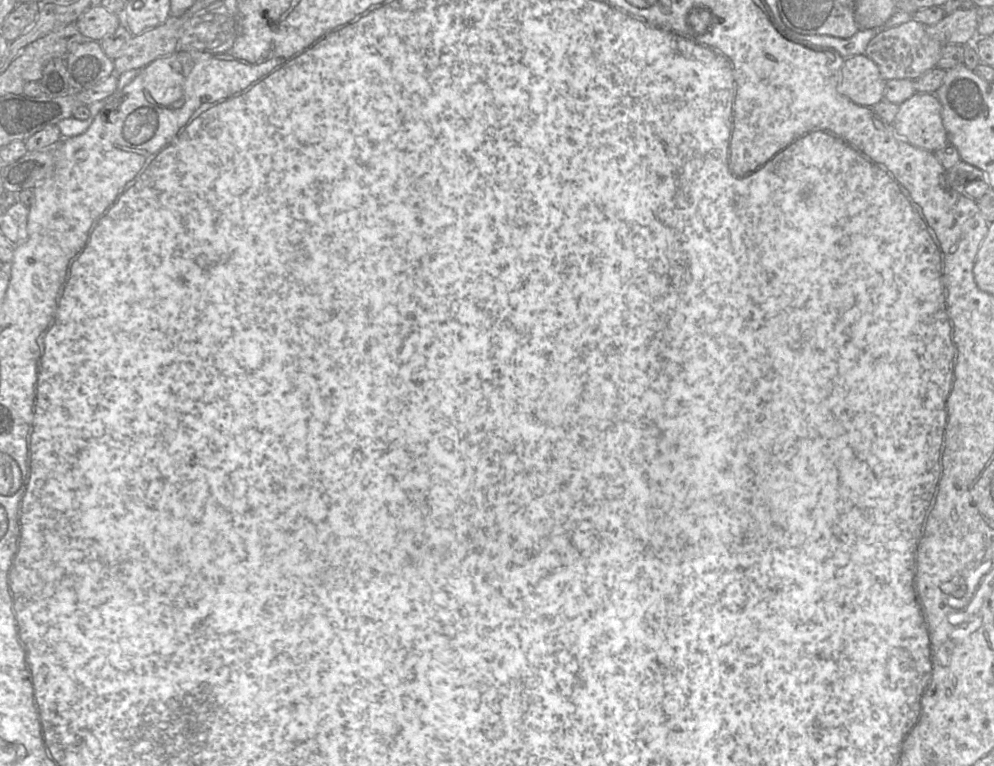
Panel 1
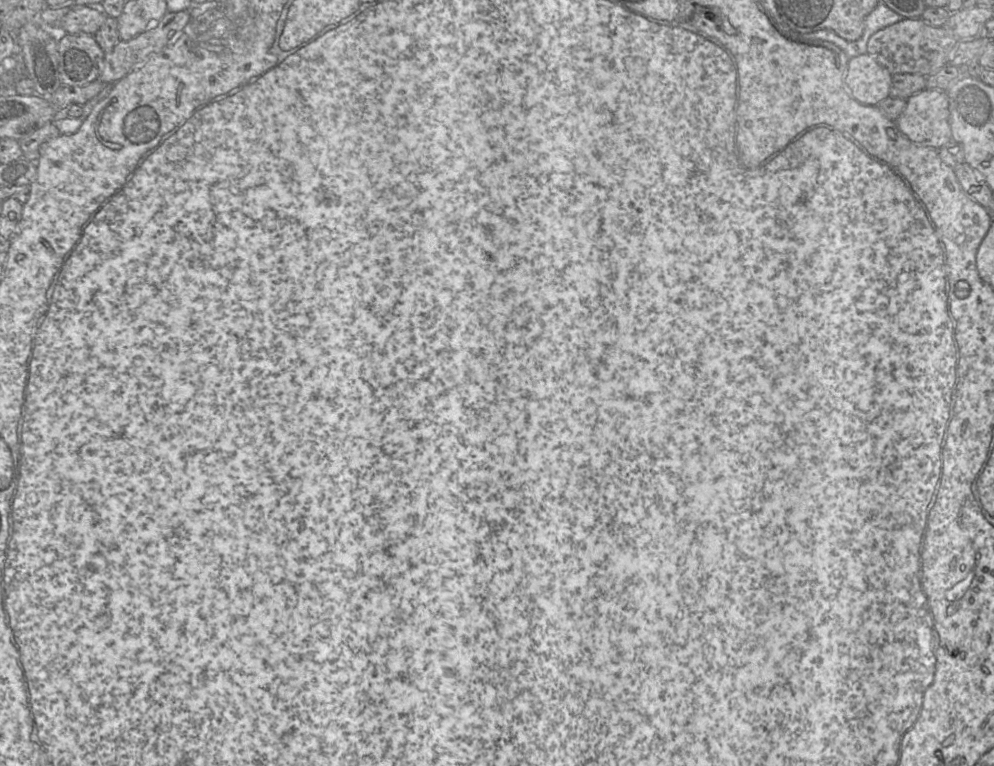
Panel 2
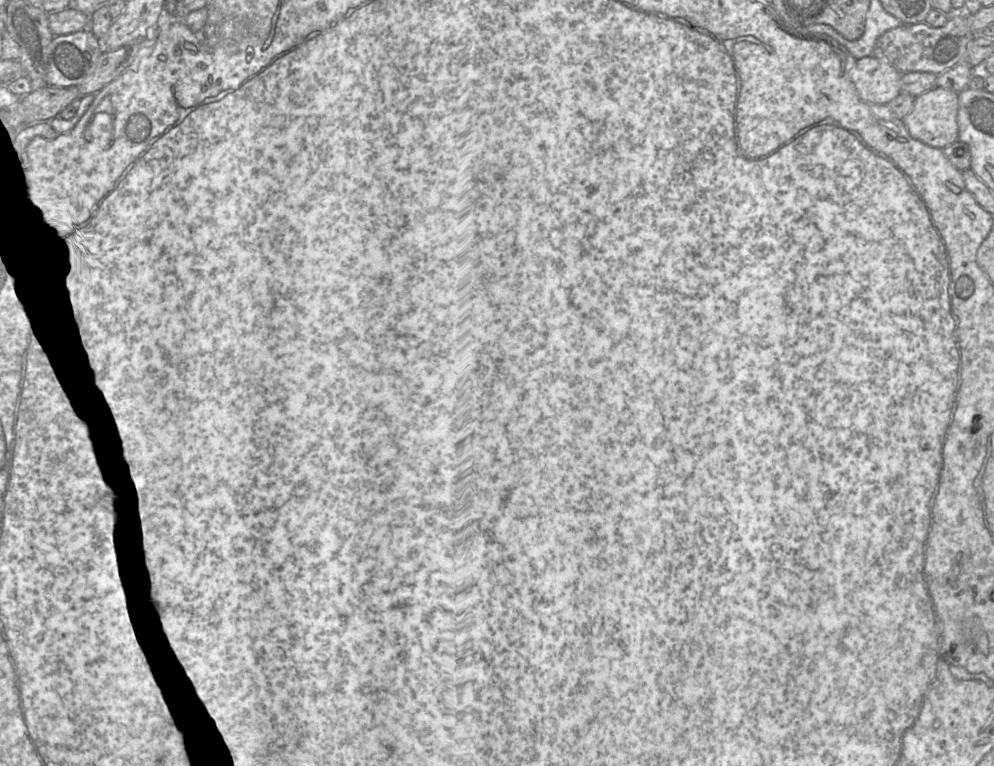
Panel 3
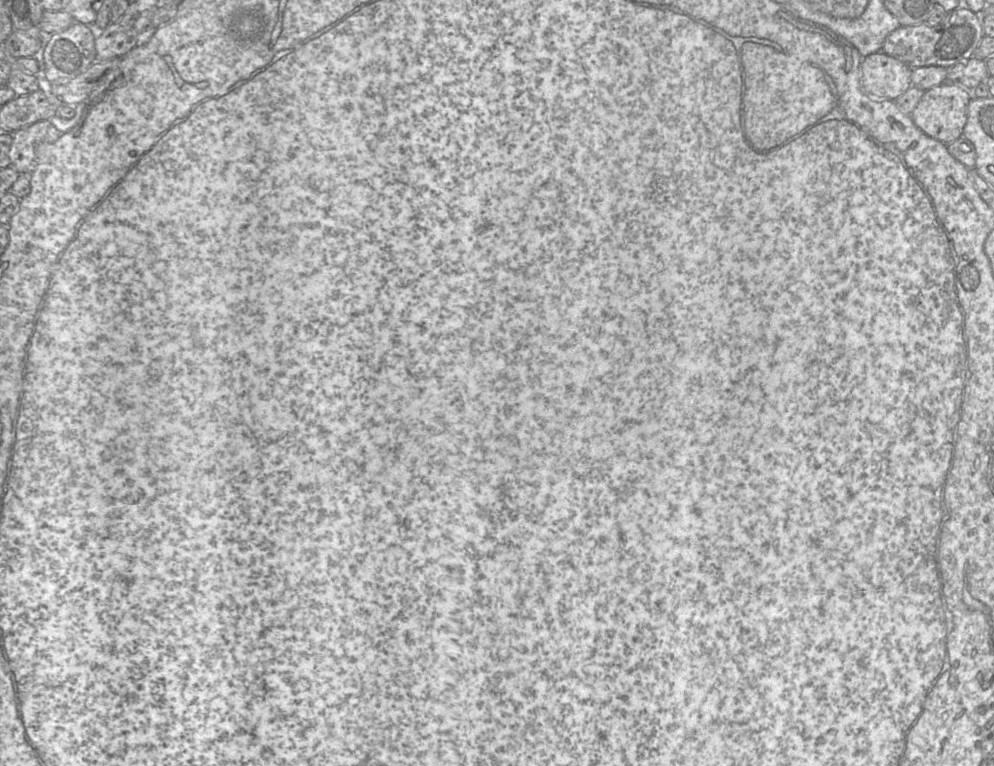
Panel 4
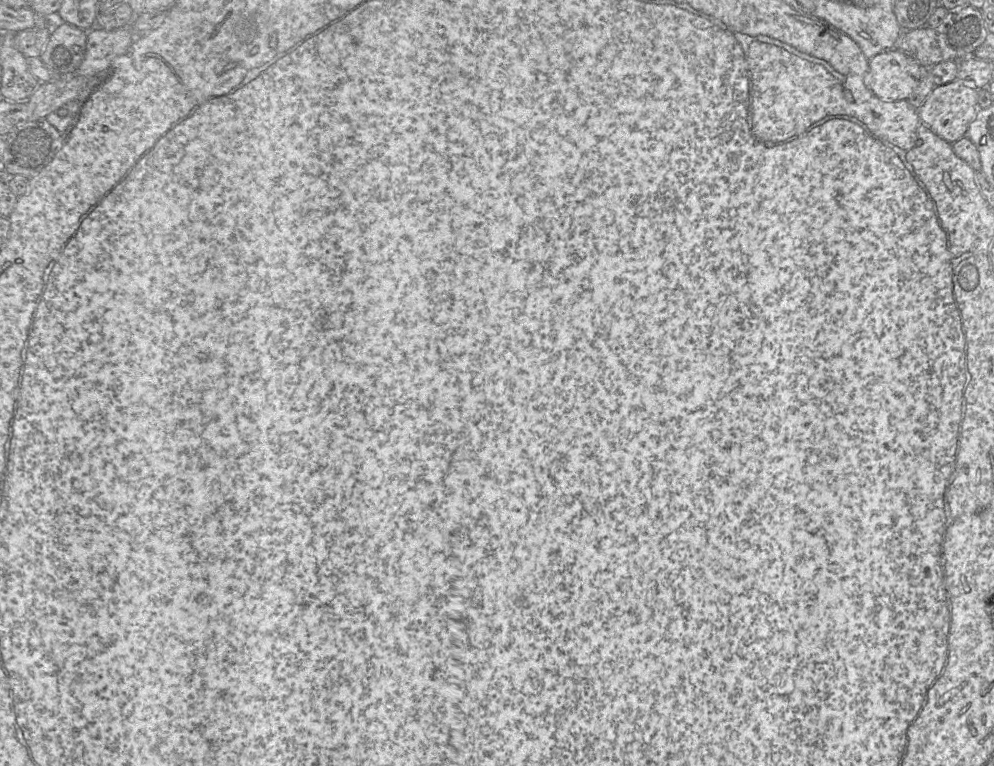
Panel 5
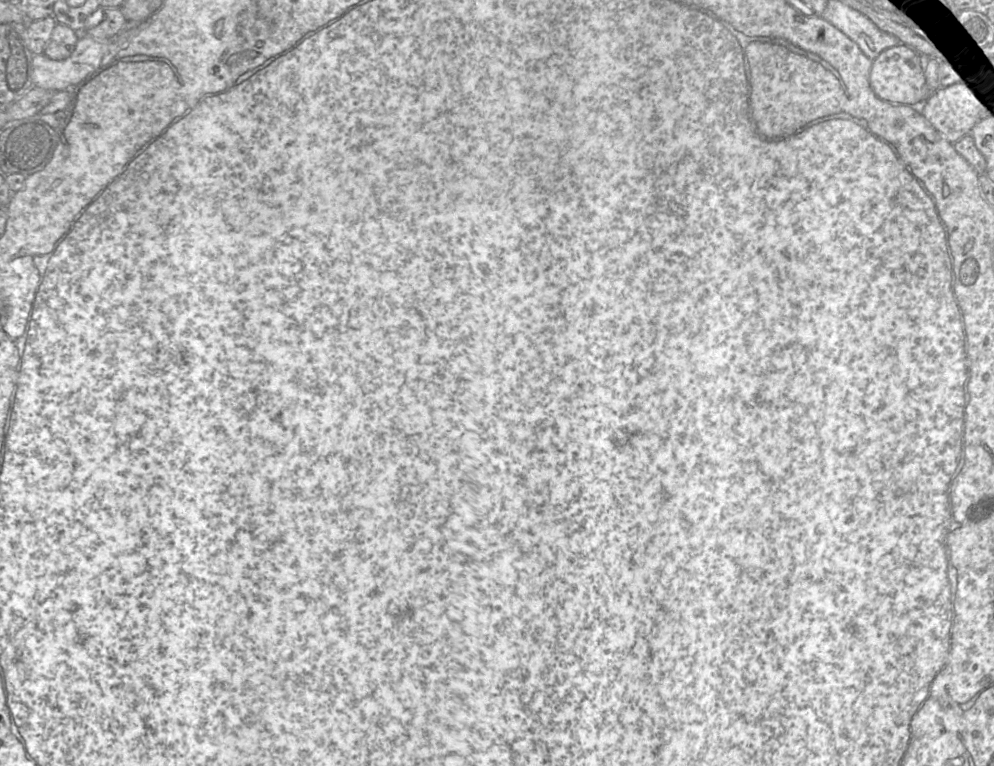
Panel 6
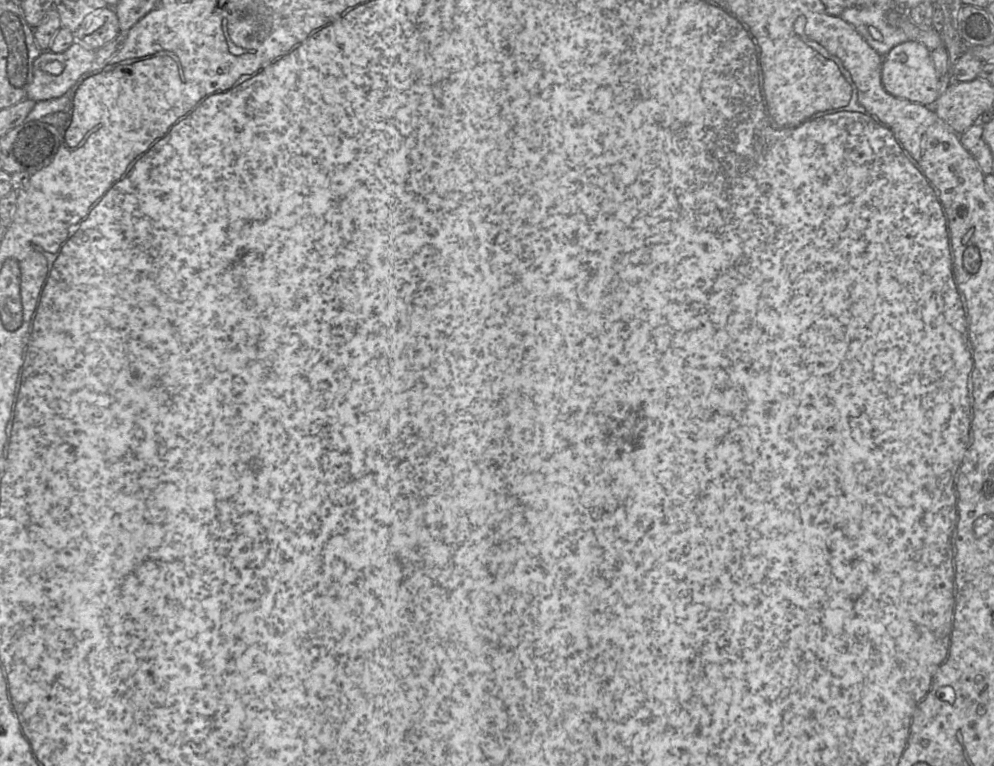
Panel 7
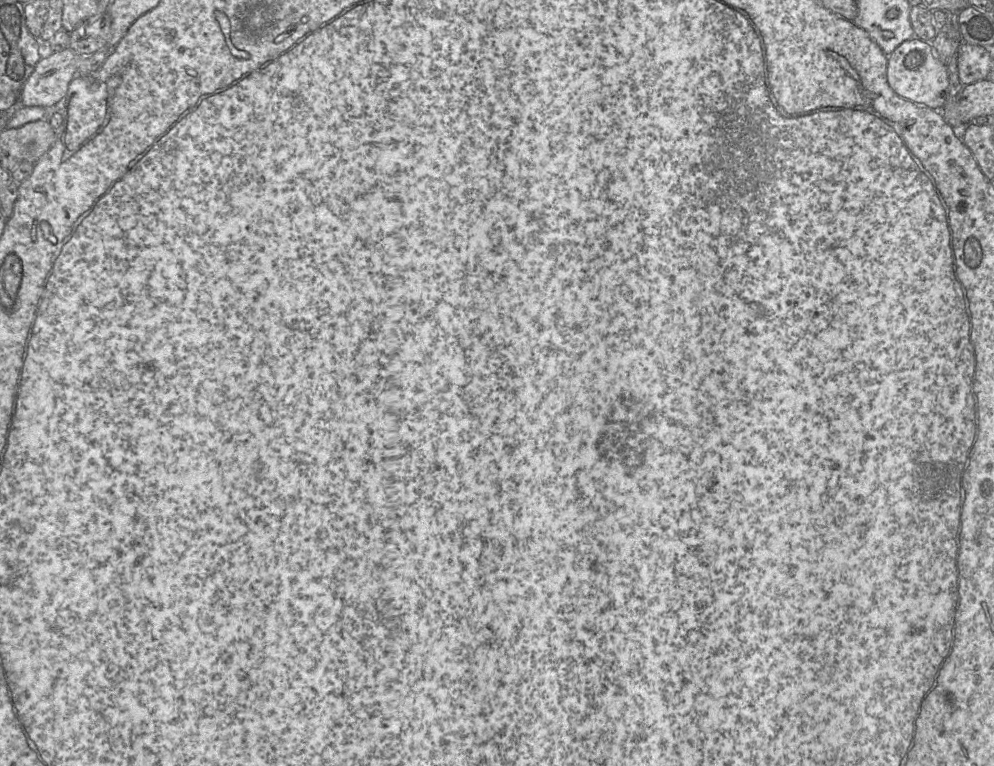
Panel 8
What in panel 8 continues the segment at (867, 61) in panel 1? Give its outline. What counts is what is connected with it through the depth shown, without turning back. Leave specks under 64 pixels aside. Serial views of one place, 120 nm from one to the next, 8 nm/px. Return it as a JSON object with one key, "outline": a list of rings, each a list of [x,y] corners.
{"outline":[[[916,36],[900,44],[888,56],[887,79],[890,87],[899,96],[934,110],[942,110],[949,93],[947,67],[937,58],[931,42]]]}

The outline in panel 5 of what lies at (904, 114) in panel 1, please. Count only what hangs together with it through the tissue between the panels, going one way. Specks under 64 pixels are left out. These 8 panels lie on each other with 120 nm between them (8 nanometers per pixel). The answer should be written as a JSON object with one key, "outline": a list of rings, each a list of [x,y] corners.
{"outline":[[[959,79],[945,85],[935,86],[924,103],[918,108],[922,122],[936,135],[949,143],[967,136],[967,131],[978,112],[978,90]]]}

